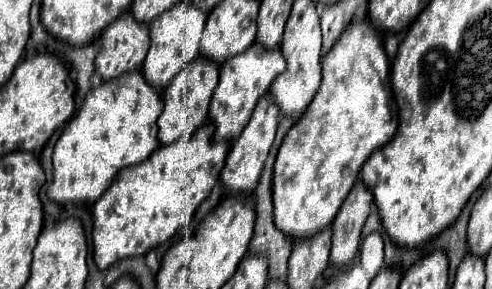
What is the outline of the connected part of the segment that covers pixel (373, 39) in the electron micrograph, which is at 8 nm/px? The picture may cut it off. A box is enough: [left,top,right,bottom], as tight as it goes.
[273,18,399,238]

